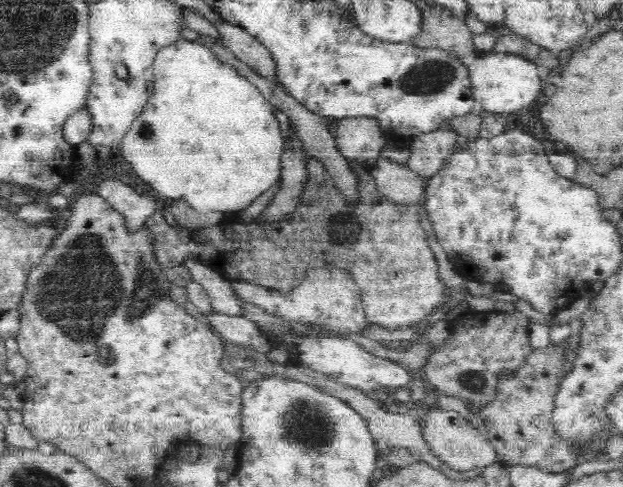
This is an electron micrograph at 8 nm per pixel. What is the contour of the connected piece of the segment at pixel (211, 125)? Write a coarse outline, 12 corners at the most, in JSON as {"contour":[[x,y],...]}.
{"contour":[[208,46],[158,51],[120,153],[238,212],[281,179],[272,107]]}

